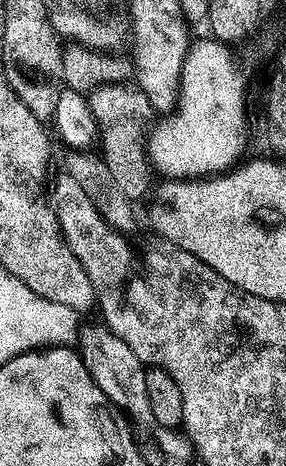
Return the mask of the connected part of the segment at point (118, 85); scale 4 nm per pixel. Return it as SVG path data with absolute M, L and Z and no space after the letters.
M111 82L105 86L97 86L87 95L87 99L96 121L98 146L100 144L98 150L106 168L110 168L114 180L118 180L118 188L122 188L125 196L139 200L148 190L150 159L146 149L146 131L154 118L150 100L146 100L139 86L128 82Z

